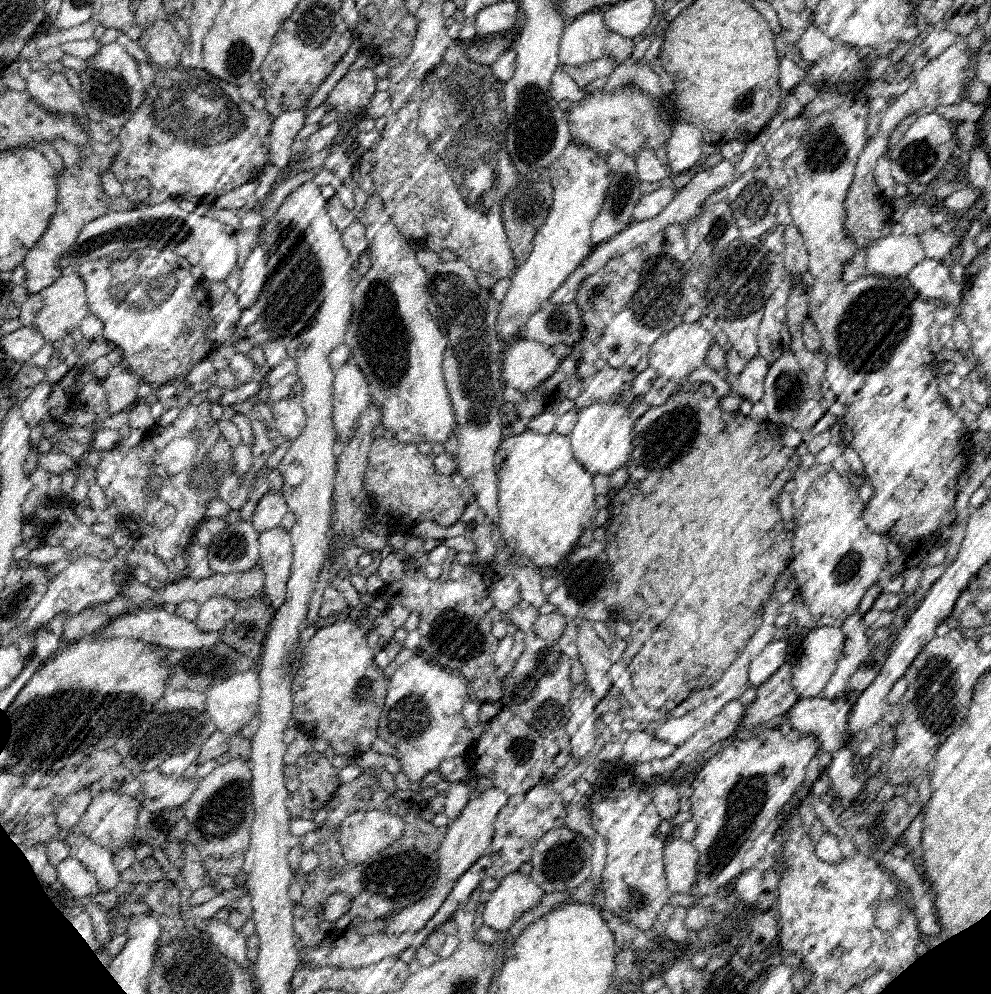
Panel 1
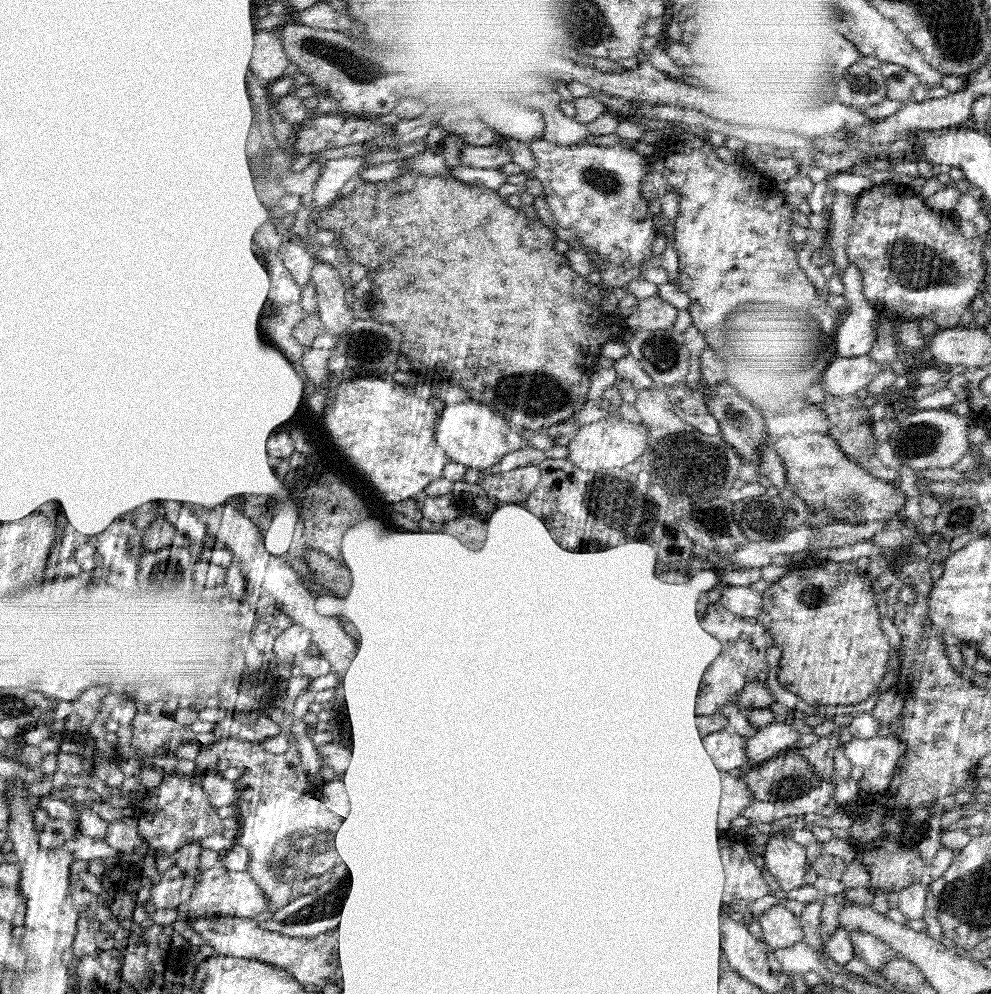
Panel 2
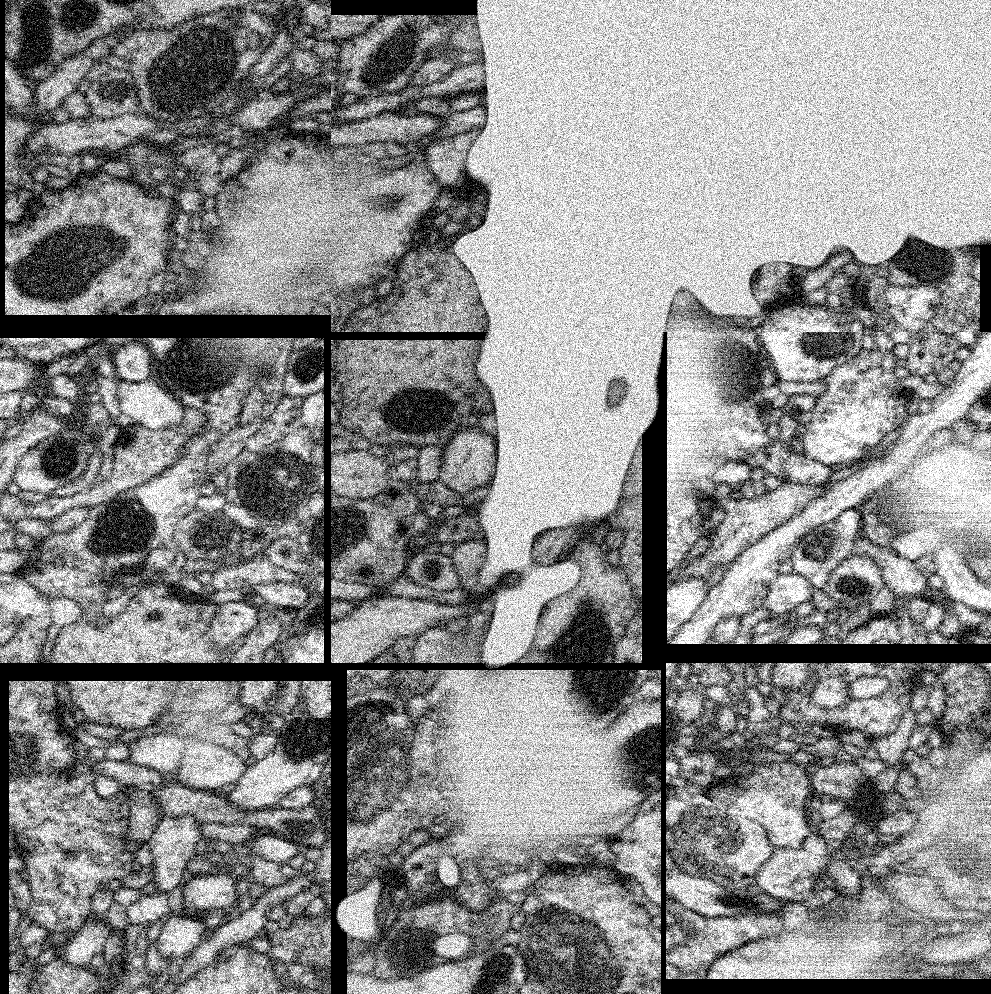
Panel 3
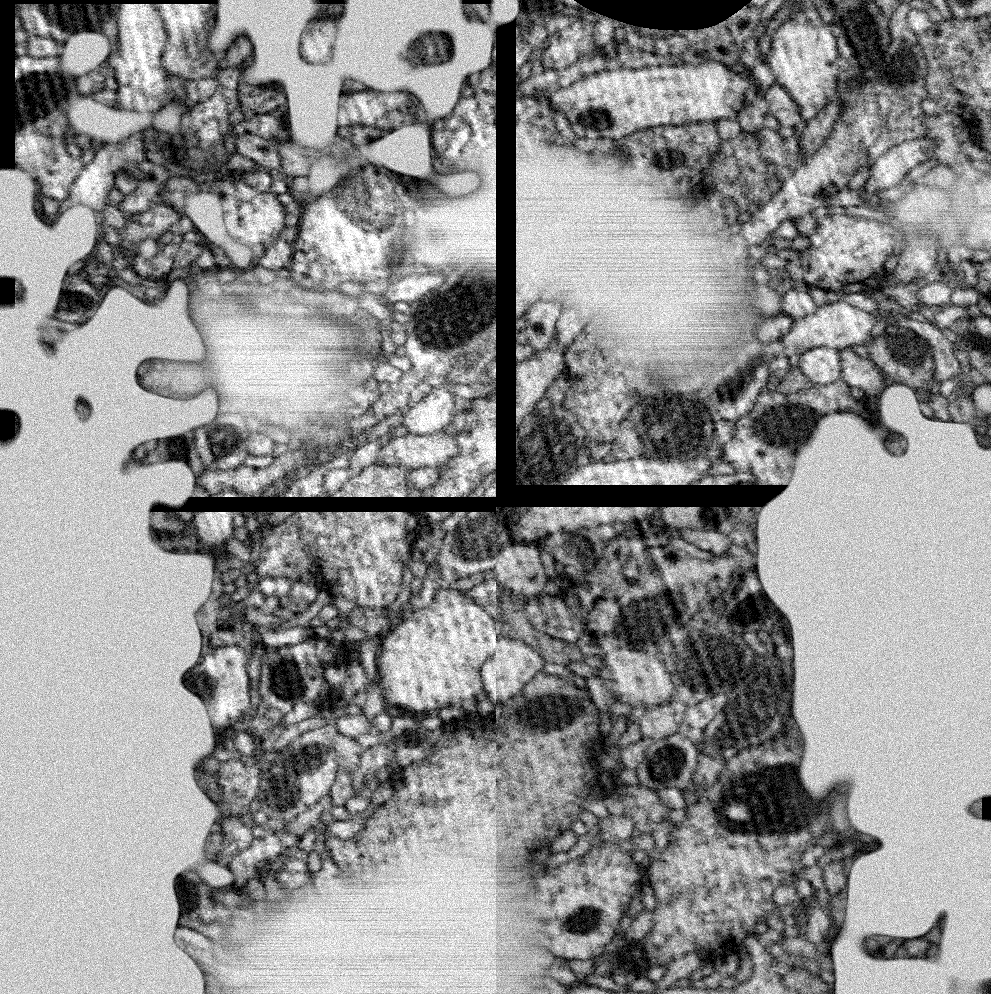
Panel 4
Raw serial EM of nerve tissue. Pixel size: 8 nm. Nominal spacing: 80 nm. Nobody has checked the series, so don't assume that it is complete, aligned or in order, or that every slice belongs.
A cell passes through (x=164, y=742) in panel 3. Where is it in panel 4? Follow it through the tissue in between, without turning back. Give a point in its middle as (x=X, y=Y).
(x=858, y=371)

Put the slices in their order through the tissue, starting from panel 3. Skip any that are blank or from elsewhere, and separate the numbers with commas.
3, 1, 2, 4

